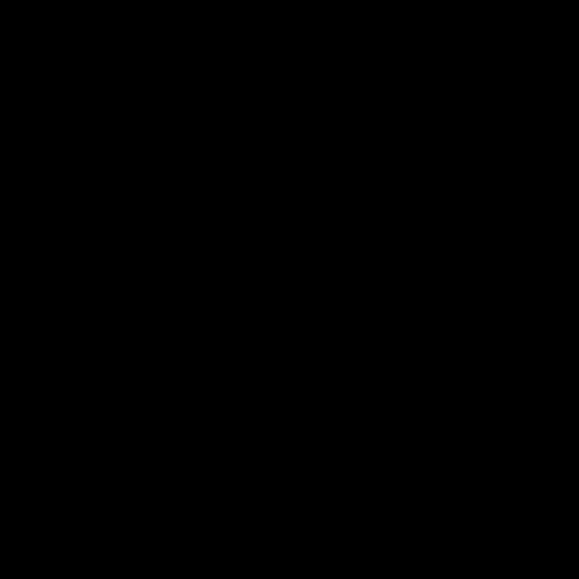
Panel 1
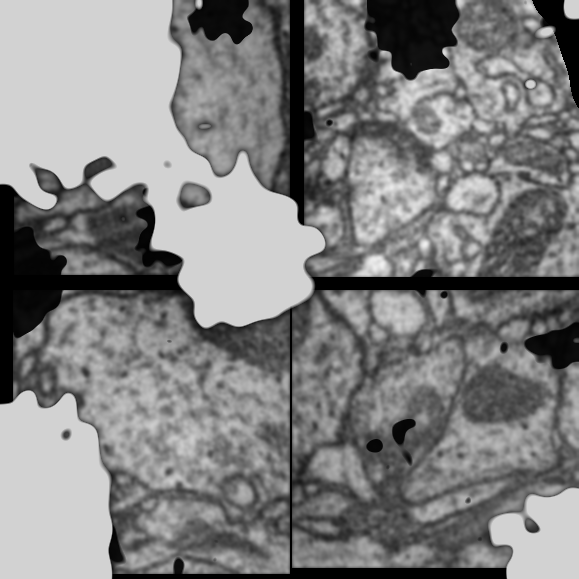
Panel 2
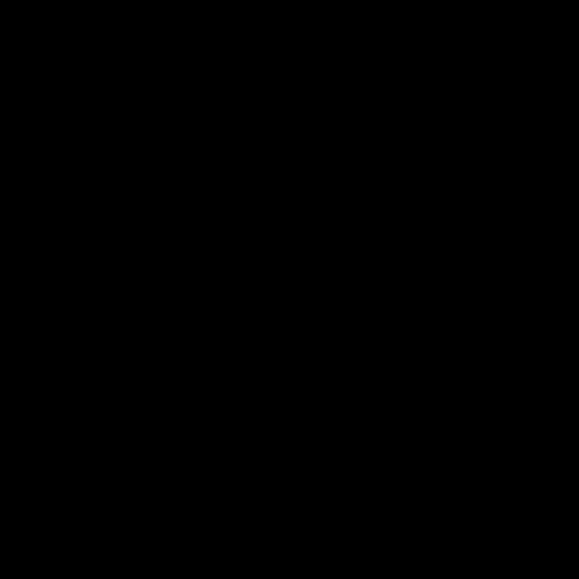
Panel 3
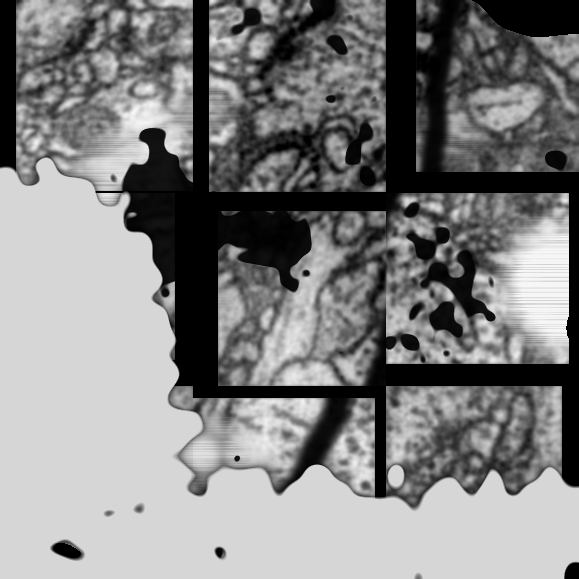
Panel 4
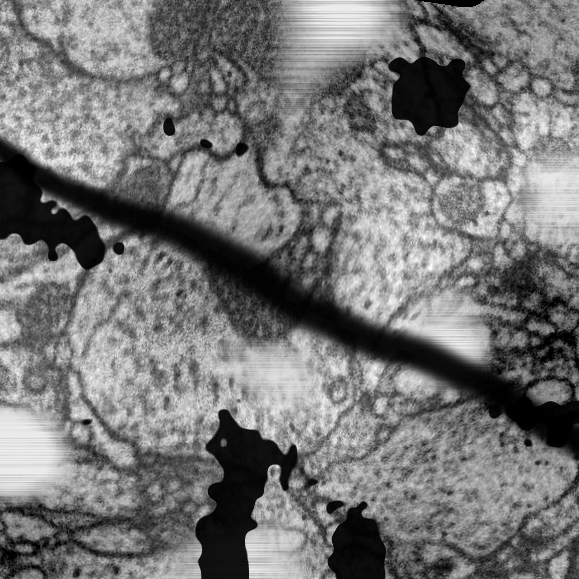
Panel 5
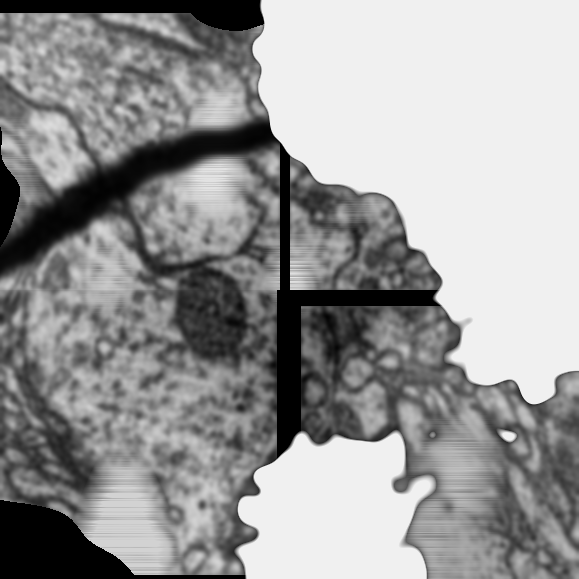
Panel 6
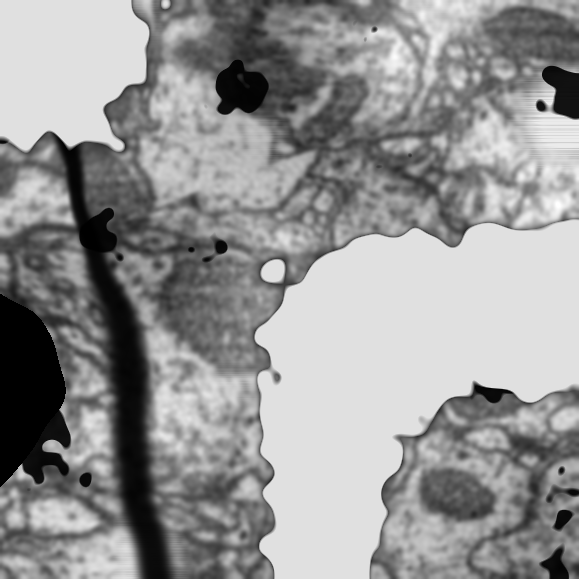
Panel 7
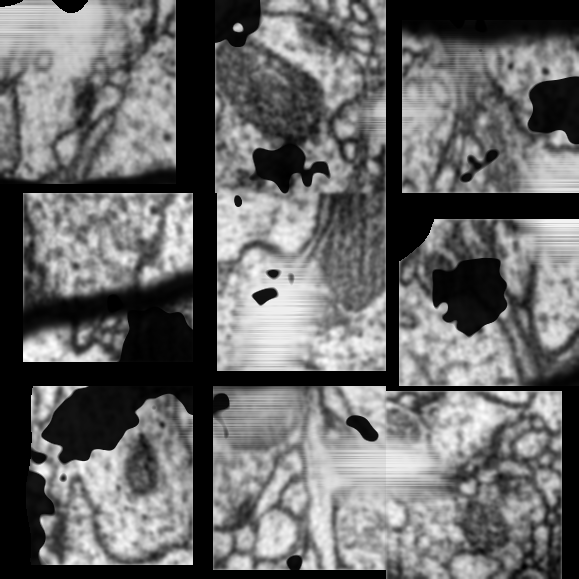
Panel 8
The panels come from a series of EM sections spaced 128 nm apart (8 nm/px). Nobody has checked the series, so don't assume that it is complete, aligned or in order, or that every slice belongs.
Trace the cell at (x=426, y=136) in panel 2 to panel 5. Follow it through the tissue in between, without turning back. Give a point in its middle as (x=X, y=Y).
(x=475, y=208)

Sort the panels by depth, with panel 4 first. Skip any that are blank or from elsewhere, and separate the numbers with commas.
4, 6, 5, 8, 7, 2

